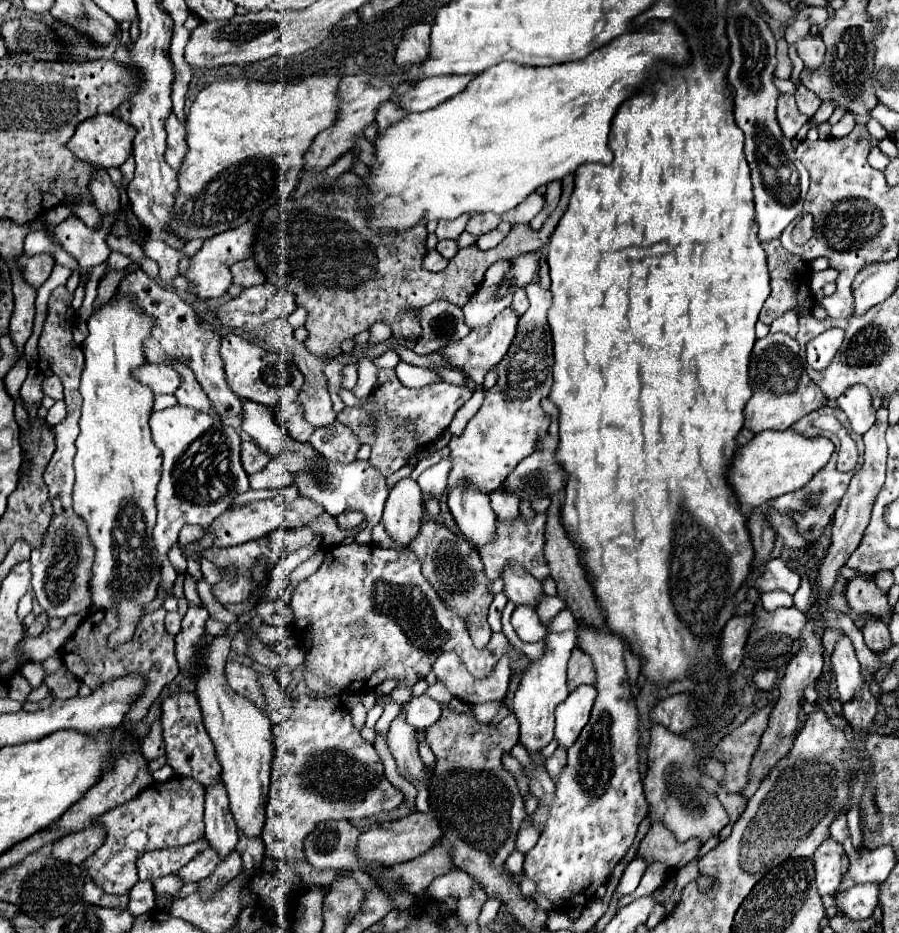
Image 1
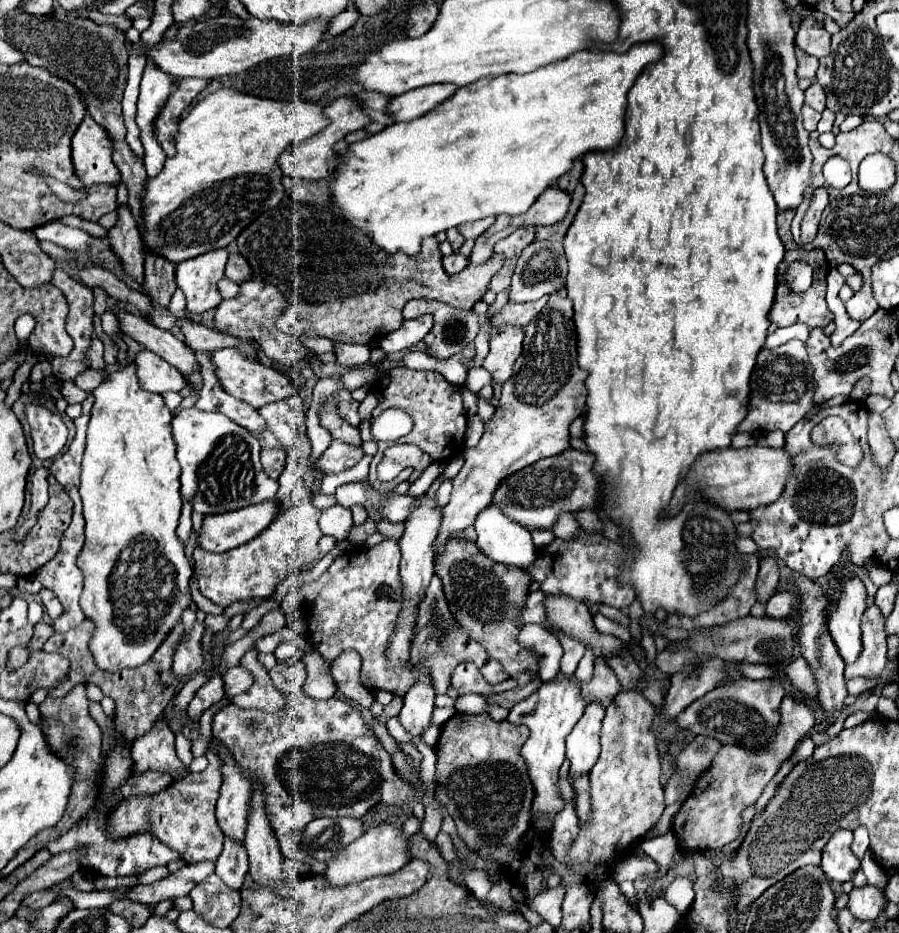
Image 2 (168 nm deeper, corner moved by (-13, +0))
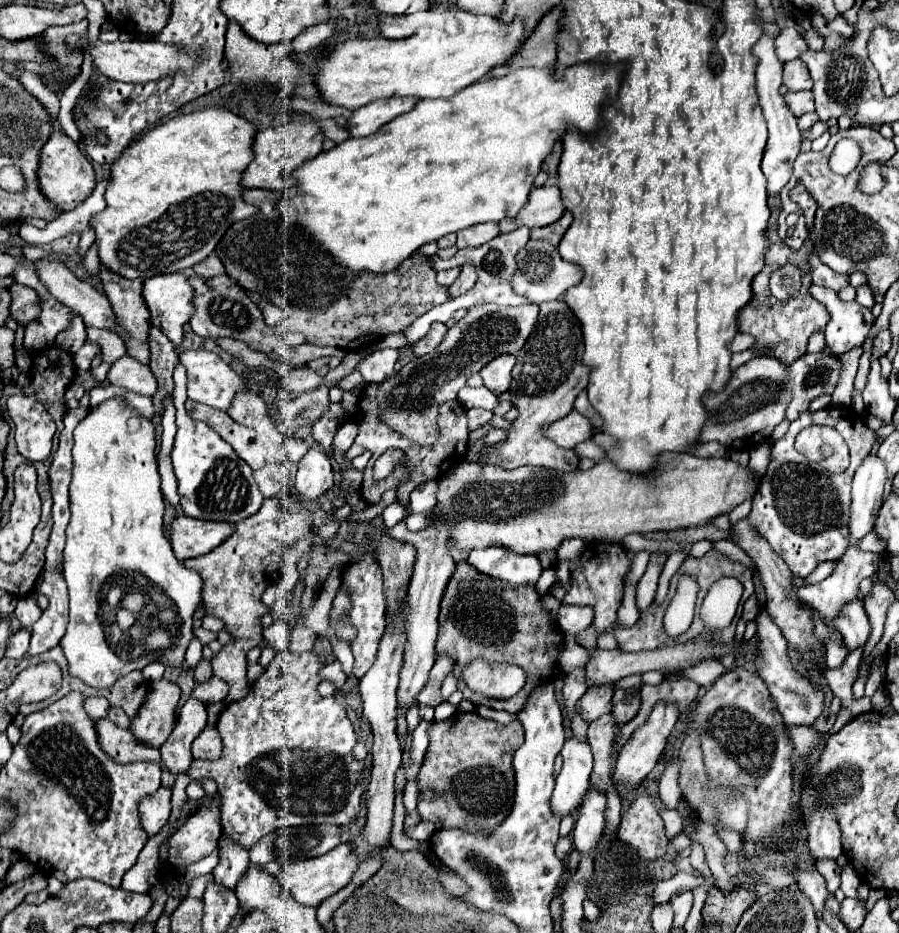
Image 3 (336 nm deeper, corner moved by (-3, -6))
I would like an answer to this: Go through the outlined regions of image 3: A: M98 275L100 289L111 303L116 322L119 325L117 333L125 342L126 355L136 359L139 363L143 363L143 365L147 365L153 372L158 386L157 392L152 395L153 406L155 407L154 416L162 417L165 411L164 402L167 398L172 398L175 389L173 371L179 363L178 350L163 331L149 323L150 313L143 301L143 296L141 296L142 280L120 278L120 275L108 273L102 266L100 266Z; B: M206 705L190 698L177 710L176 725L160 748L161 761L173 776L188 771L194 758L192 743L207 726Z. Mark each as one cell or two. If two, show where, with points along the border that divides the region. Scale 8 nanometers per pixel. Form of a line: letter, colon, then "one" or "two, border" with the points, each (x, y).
A: two, border (150, 324), (148, 327), (148, 366)
B: one

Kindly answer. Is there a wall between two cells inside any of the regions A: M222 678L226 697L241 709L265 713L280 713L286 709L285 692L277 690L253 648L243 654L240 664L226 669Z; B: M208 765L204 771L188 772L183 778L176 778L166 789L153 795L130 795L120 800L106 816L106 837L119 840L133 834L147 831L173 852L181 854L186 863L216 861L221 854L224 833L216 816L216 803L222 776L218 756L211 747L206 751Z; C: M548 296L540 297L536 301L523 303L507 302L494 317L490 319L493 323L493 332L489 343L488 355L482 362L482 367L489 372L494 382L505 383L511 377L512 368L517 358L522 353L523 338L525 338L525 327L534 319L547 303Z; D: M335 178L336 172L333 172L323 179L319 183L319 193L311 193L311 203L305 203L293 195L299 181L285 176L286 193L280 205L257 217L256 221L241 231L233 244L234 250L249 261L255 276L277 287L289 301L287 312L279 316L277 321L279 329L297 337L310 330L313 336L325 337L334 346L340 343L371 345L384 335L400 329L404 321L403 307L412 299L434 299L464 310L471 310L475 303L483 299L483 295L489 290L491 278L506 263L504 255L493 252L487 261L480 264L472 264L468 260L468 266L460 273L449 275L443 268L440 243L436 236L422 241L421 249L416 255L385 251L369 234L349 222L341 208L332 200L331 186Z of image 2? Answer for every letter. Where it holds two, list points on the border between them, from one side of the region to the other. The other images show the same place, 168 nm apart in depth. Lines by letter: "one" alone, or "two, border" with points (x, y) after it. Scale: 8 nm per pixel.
A: two, border (239, 664), (250, 672), (253, 682), (246, 690), (231, 699)
B: one
C: two, border (524, 328), (517, 324), (506, 322), (492, 336)
D: one

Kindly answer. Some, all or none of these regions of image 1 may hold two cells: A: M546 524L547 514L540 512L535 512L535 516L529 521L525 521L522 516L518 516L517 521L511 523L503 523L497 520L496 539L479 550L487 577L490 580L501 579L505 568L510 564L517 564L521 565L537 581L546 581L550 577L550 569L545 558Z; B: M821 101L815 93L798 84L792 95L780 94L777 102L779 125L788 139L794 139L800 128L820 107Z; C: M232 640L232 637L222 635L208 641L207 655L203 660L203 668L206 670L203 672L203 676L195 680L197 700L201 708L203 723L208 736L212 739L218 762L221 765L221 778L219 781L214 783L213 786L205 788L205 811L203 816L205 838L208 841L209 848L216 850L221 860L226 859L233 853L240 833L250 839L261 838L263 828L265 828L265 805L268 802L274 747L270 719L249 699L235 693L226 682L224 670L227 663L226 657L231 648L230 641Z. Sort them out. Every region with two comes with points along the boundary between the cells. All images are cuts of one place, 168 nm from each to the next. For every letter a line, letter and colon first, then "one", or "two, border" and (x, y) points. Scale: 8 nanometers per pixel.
A: one
B: two, border (794, 94), (797, 108), (809, 117)
C: two, border (219, 781), (223, 783), (229, 812), (239, 833)

